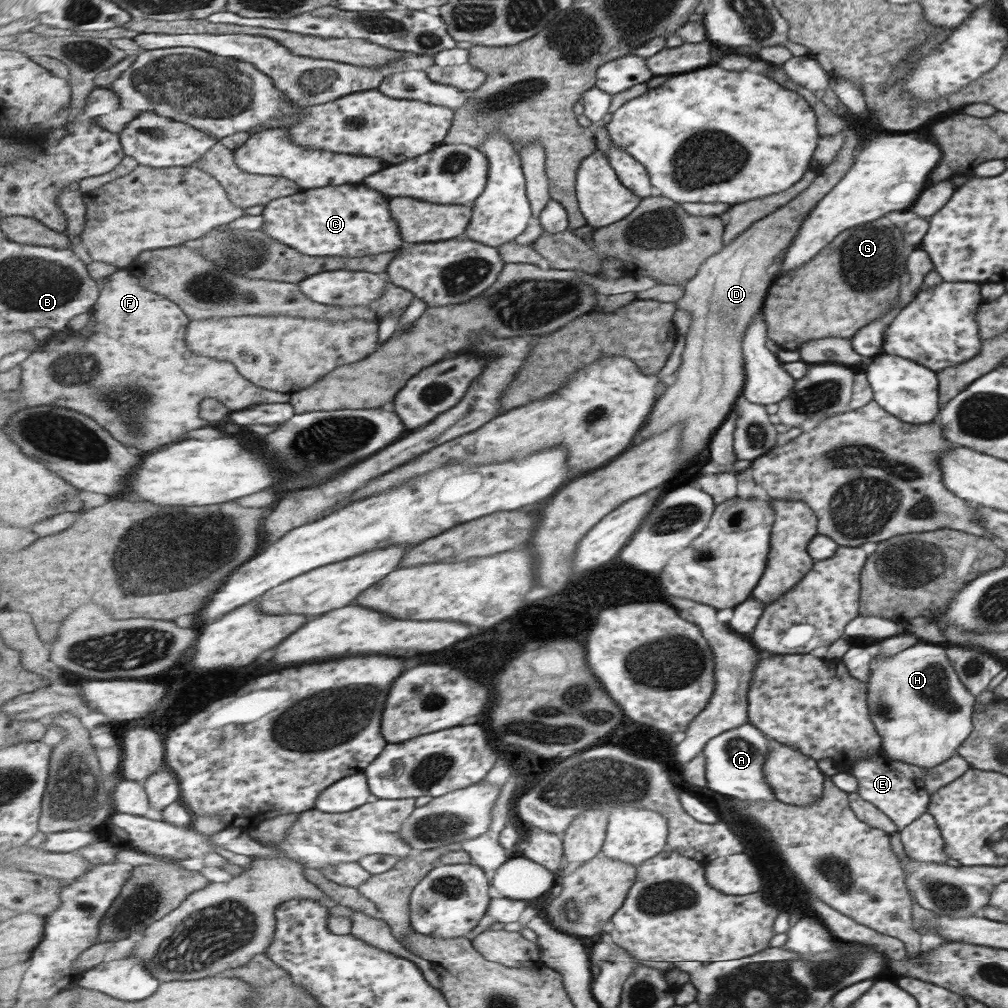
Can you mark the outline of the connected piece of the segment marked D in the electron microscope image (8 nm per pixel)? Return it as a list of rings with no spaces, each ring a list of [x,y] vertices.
[[[852,126],[843,127],[839,132],[844,134],[844,144],[840,152],[837,152],[831,163],[819,165],[814,169],[816,177],[805,190],[787,204],[751,224],[751,227],[741,232],[717,254],[704,259],[696,274],[682,287],[684,291],[681,298],[673,304],[677,304],[677,309],[689,312],[691,320],[684,341],[685,350],[681,354],[681,366],[677,368],[675,382],[667,386],[663,394],[657,396],[648,424],[638,432],[631,446],[641,444],[642,439],[648,436],[679,425],[684,440],[684,446],[680,449],[690,452],[691,458],[707,446],[711,432],[715,432],[715,428],[729,414],[731,404],[736,402],[737,394],[744,388],[744,360],[739,360],[743,342],[741,338],[744,338],[745,326],[757,314],[765,290],[769,286],[771,276],[767,274],[766,268],[779,254],[779,250],[788,248],[805,216],[843,178],[858,154],[857,146],[860,146],[861,142],[857,138],[860,138],[860,135],[853,131]]]

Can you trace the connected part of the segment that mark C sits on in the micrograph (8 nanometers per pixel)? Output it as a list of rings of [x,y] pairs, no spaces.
[[[365,184],[329,185],[301,190],[293,196],[272,200],[264,208],[263,216],[263,232],[309,256],[369,256],[397,251],[404,244],[404,236],[399,232],[399,224],[389,208],[389,198]]]

